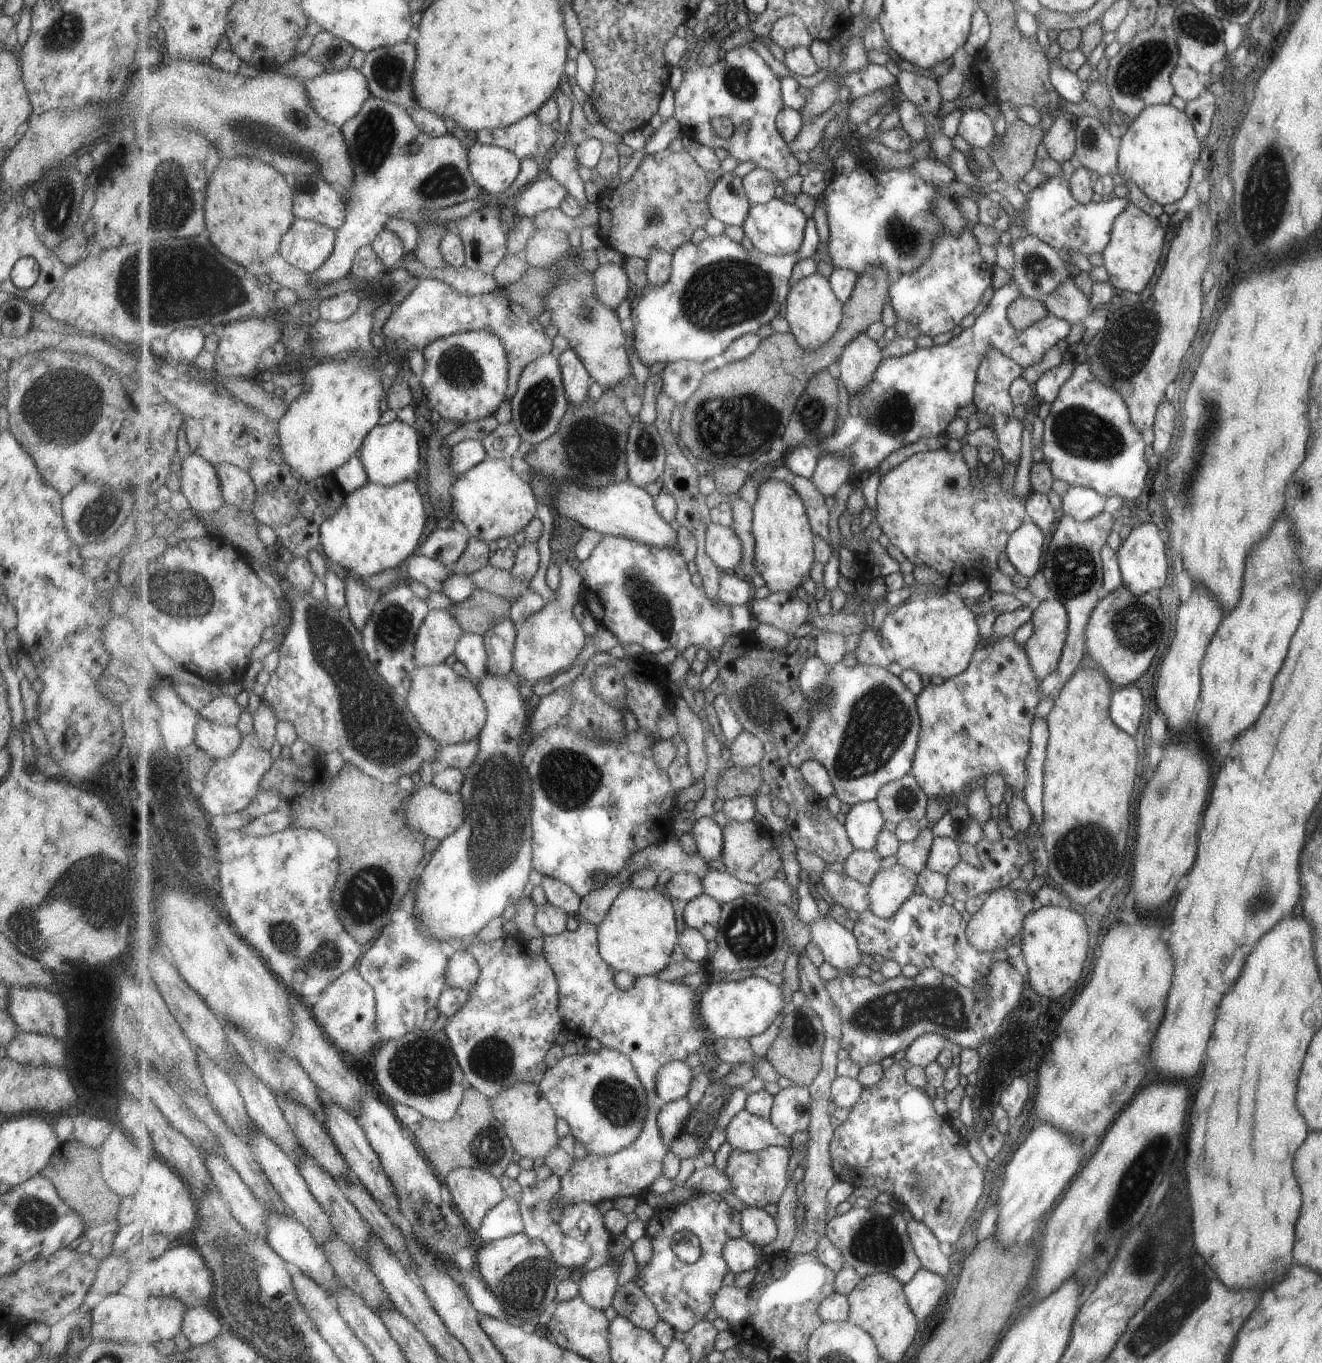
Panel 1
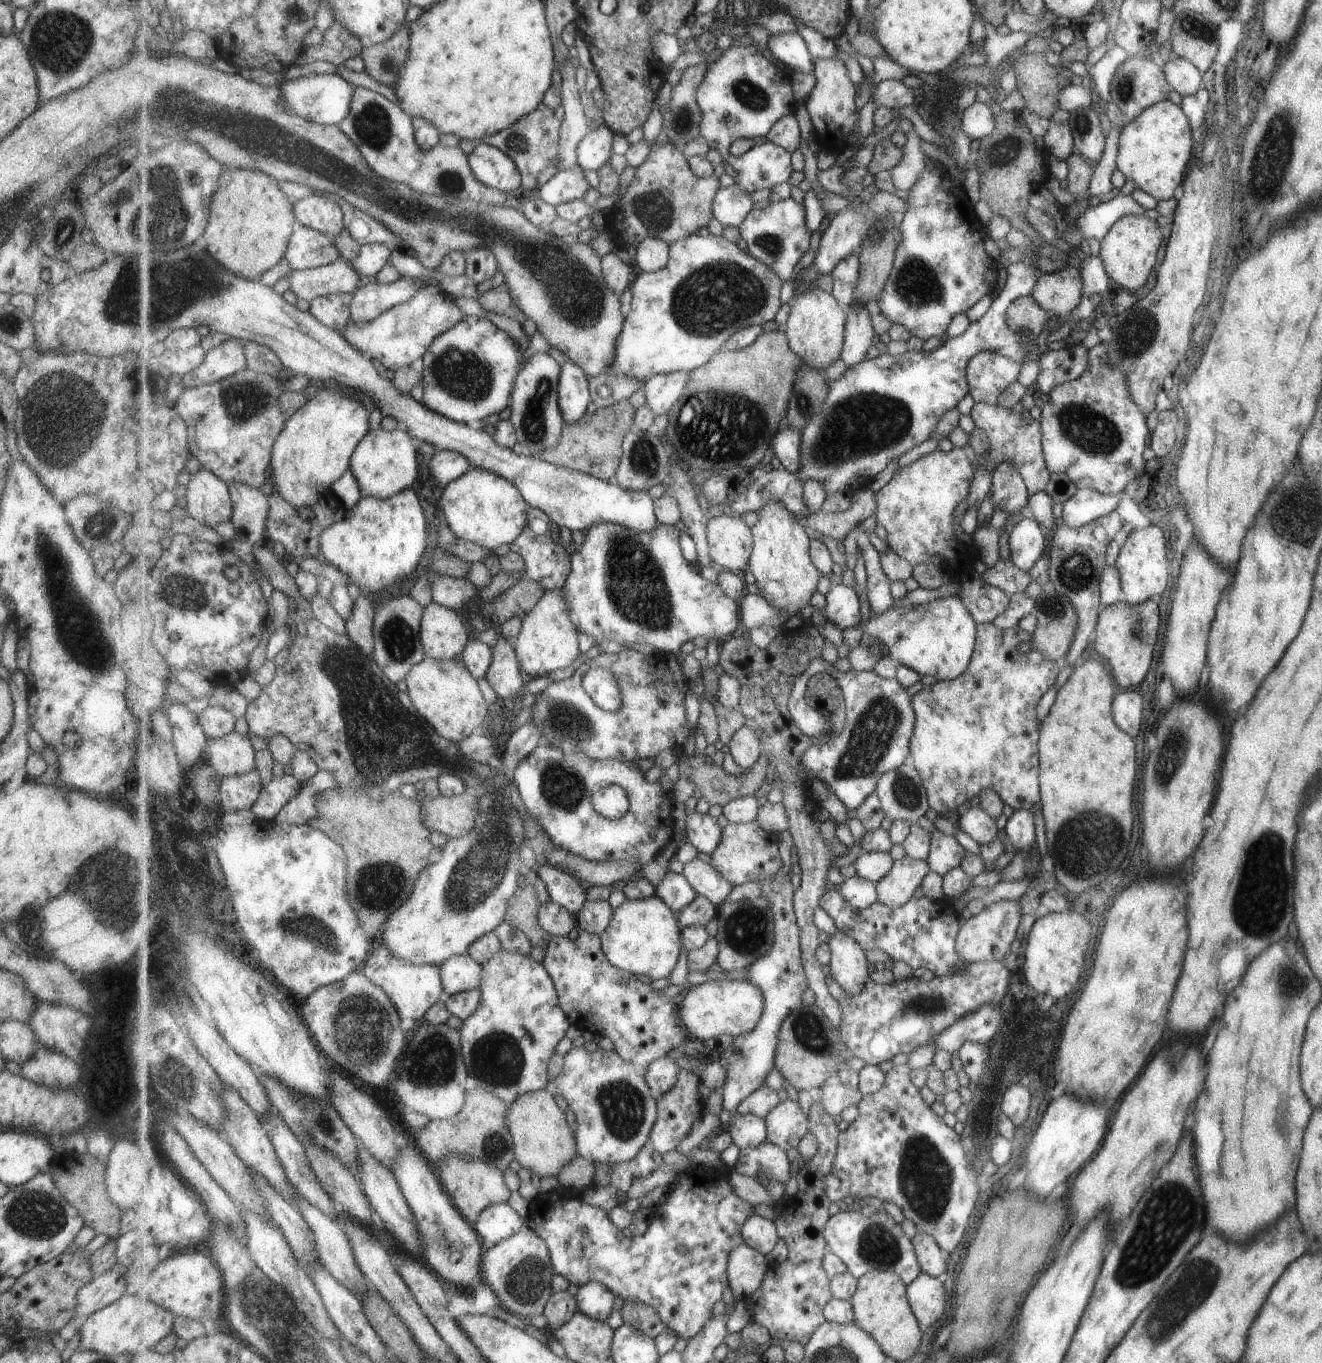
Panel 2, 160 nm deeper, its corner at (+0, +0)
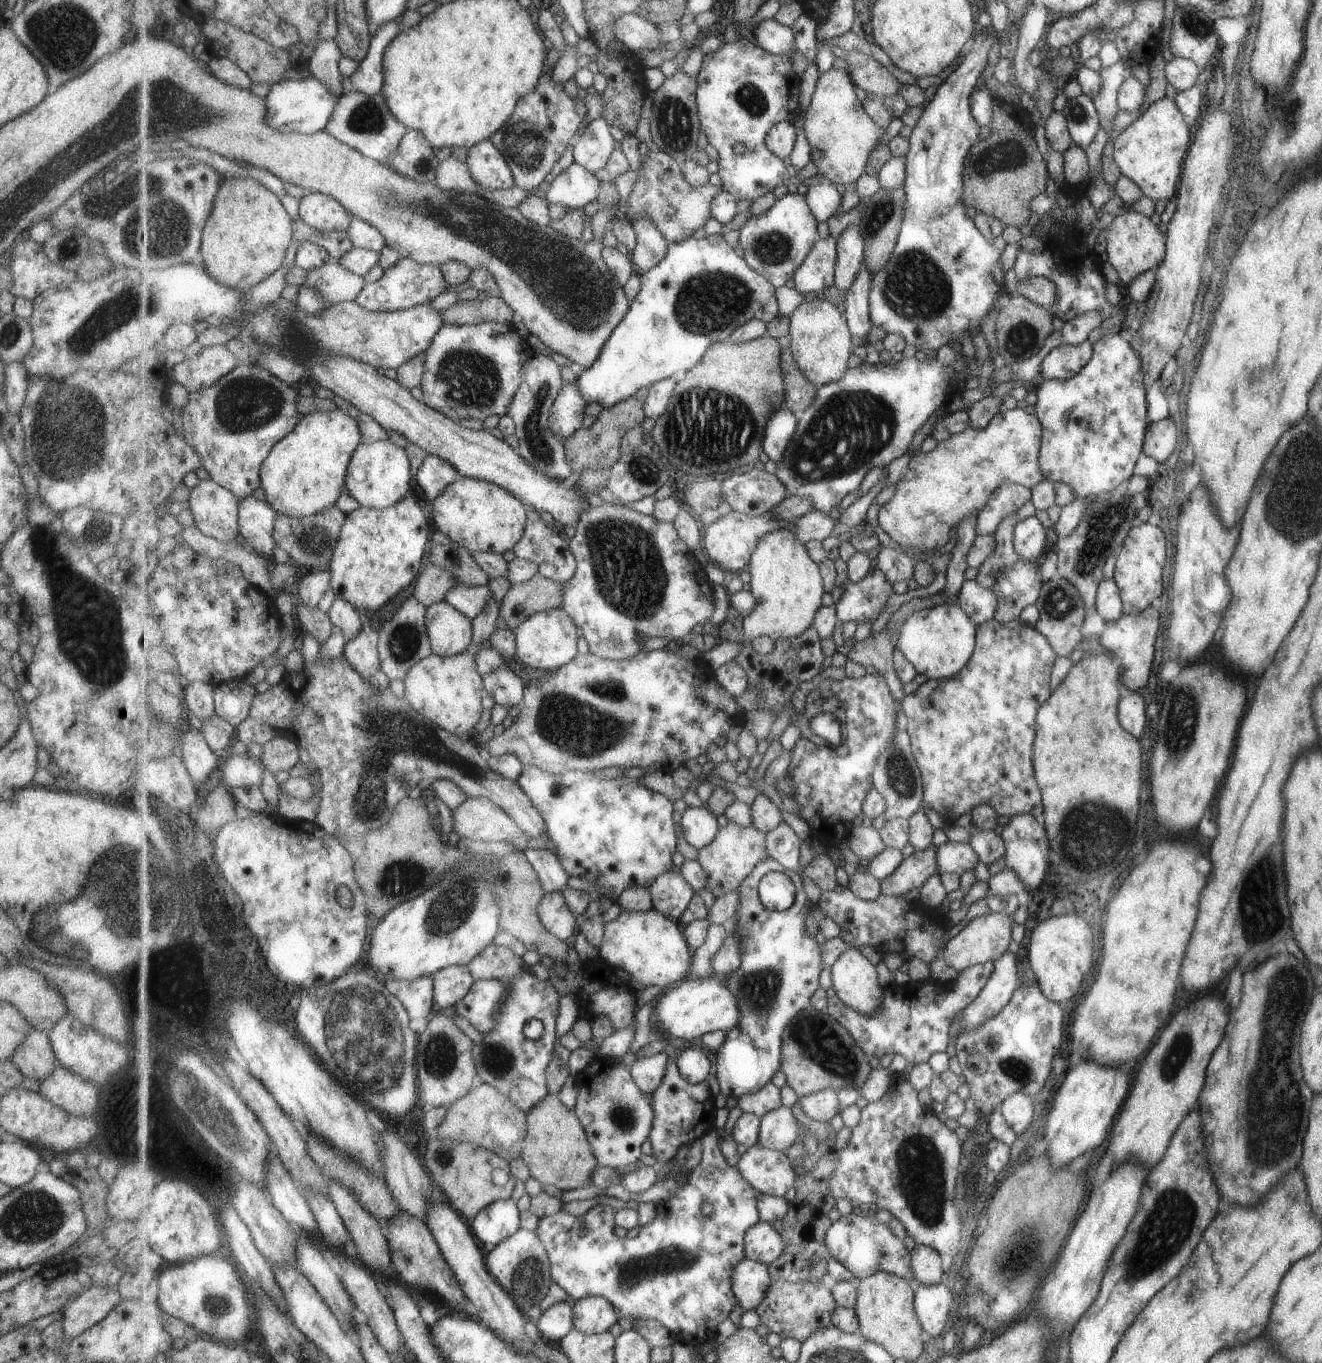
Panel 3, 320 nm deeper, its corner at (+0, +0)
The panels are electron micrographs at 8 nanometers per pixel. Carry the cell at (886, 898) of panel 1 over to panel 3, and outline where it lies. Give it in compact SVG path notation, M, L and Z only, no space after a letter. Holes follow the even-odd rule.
M931 846L927 850L915 851L897 868L886 880L882 881L882 895L901 897L911 892L912 889L920 889L927 883L932 875L938 873L938 848Z

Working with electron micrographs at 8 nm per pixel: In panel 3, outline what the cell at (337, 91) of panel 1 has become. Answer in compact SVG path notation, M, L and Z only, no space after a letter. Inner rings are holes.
M307 75L307 78L298 80L286 80L271 86L267 98L267 124L281 132L299 132L300 134L314 134L324 131L338 107L340 97L327 88L314 75Z

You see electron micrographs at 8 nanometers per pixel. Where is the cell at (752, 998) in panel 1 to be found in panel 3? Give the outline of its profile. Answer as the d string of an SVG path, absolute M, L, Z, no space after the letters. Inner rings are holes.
M715 973L709 977L697 978L697 980L688 977L679 987L670 988L660 996L653 1009L653 1015L659 1026L671 1036L688 1042L714 1031L731 1032L742 1023L741 1000Z

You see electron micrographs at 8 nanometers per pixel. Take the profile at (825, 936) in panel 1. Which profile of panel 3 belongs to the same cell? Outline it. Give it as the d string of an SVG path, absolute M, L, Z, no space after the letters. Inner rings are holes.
M856 947L841 954L831 975L834 988L847 1006L867 1016L881 1008L884 988L879 984L877 966Z

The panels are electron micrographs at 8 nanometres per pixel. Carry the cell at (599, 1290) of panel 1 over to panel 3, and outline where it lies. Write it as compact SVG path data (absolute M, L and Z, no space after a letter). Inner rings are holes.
M585 1296L574 1305L575 1326L586 1334L608 1332L619 1316L611 1300L603 1296Z

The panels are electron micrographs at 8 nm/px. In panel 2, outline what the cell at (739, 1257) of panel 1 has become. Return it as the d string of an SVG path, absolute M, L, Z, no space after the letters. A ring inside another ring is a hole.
M747 1244L735 1248L730 1254L728 1276L733 1296L746 1299L762 1287L770 1270L767 1256Z

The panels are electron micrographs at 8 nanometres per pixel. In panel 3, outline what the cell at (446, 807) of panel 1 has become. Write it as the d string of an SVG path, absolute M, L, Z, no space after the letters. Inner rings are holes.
M468 797L459 808L452 810L452 831L459 837L477 841L506 842L517 851L525 851L529 836L493 800L485 797Z

